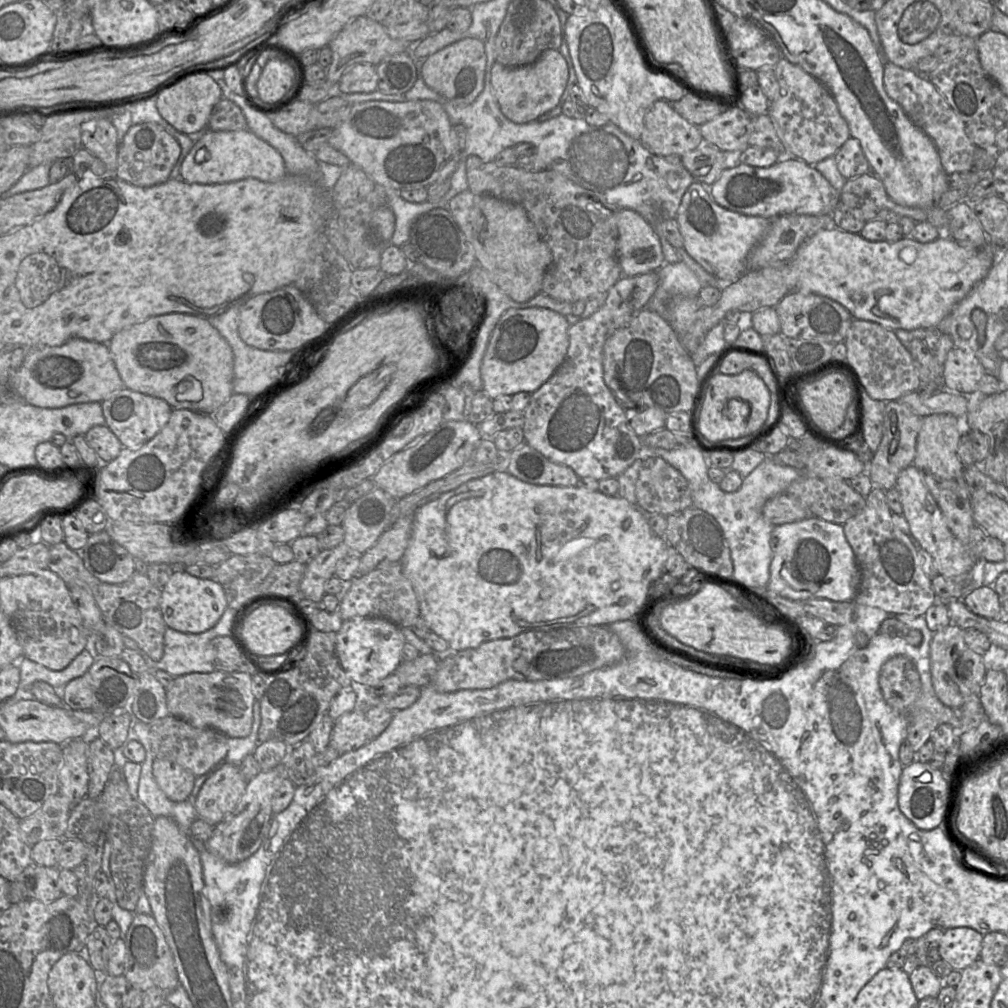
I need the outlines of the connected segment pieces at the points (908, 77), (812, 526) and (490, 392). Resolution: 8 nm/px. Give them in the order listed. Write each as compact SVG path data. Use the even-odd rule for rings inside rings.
M885 62L883 83L888 96L897 102L914 125L934 142L942 166L948 175L973 170L973 159L977 146L966 134L966 122L955 113L932 82L918 77L915 70L907 70Z
M809 516L797 522L774 526L770 546L769 591L795 602L808 599L853 601L860 582L860 569L841 524Z
M547 308L508 309L498 320L481 361L482 391L492 400L500 395L535 392L564 361L568 328L563 315Z

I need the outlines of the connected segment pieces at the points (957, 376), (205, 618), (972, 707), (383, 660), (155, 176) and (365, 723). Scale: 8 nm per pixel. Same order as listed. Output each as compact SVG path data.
M953 348L943 363L944 388L962 395L974 393L985 373L982 364L972 352Z
M175 571L161 589L161 612L166 627L182 633L202 633L219 621L228 607L223 587L212 579L194 577Z
M951 623L935 632L930 644L930 669L932 684L939 700L949 707L960 707L960 726L974 727L987 718L979 692L986 674L983 654L967 646L964 629Z
M358 617L343 621L336 633L336 653L351 681L373 686L393 674L402 662L402 649L406 642L401 629L381 617Z
M155 123L133 125L120 142L115 177L138 187L152 187L170 179L181 154L178 141Z
M355 709L334 721L330 747L343 754L356 750L372 740L372 729L365 711Z

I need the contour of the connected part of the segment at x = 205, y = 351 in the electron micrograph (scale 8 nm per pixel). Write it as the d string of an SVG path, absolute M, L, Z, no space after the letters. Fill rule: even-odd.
M177 312L151 317L118 332L108 348L127 389L164 399L173 409L211 414L234 393L232 348L208 318Z

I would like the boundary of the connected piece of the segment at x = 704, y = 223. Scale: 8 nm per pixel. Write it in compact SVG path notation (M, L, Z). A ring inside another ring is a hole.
M694 180L683 195L676 220L687 254L720 281L735 282L748 271L749 254L764 237L772 219L728 210L714 201L708 187Z

